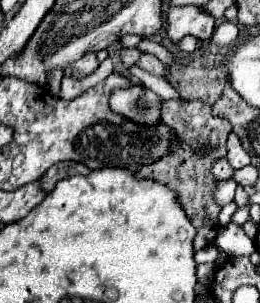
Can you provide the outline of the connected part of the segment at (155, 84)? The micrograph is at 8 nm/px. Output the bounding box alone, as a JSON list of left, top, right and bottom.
[131,66,185,102]

